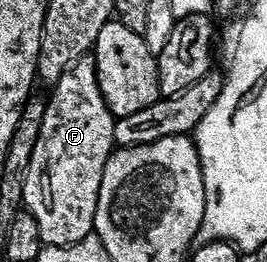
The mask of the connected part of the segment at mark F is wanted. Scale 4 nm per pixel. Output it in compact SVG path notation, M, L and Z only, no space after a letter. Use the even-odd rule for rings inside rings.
M84 57L78 62L73 62L70 67L60 76L58 82L53 83L51 94L46 98L46 107L44 108L44 120L40 120L40 136L36 136L36 148L32 148L32 160L28 164L28 172L24 180L24 196L22 205L40 224L40 236L43 243L47 246L71 246L80 240L91 237L94 229L94 217L96 216L96 200L100 192L100 176L104 172L104 164L110 159L112 151L115 149L114 144L114 113L104 104L104 96L98 87L96 72L94 71L93 61L89 57Z

